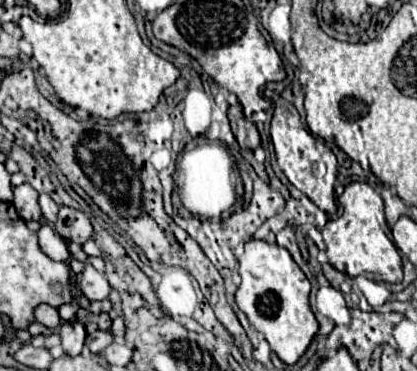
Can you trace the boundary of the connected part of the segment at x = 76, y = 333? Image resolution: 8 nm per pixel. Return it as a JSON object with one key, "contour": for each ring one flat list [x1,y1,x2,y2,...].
{"contour":[[65,321,61,325,59,335,61,335,61,345,63,345,67,355,79,355,81,353,87,333,79,321]]}

